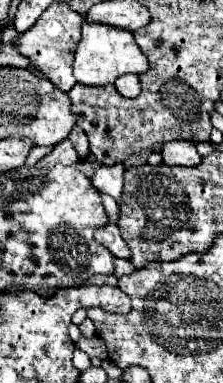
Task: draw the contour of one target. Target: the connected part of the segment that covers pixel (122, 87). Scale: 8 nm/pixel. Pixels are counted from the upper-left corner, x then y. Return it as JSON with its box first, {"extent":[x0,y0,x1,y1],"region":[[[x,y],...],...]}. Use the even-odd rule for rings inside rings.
{"extent":[115,75,141,99],"region":[[[123,75],[123,77],[119,77],[115,81],[115,87],[117,87],[117,91],[121,95],[125,95],[129,99],[131,97],[137,97],[141,93],[141,85],[139,85],[139,79],[135,75]]]}

